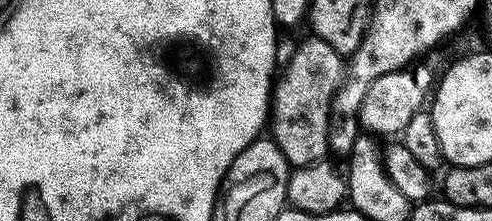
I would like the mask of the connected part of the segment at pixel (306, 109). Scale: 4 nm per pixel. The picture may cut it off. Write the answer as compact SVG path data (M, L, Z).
M309 35L306 41L298 40L286 61L289 62L286 63L285 70L282 73L280 70L271 90L271 139L277 144L290 166L310 165L316 161L326 160L329 153L329 108L346 76L346 62L335 51L335 47L331 47L331 43L319 39L316 35Z

